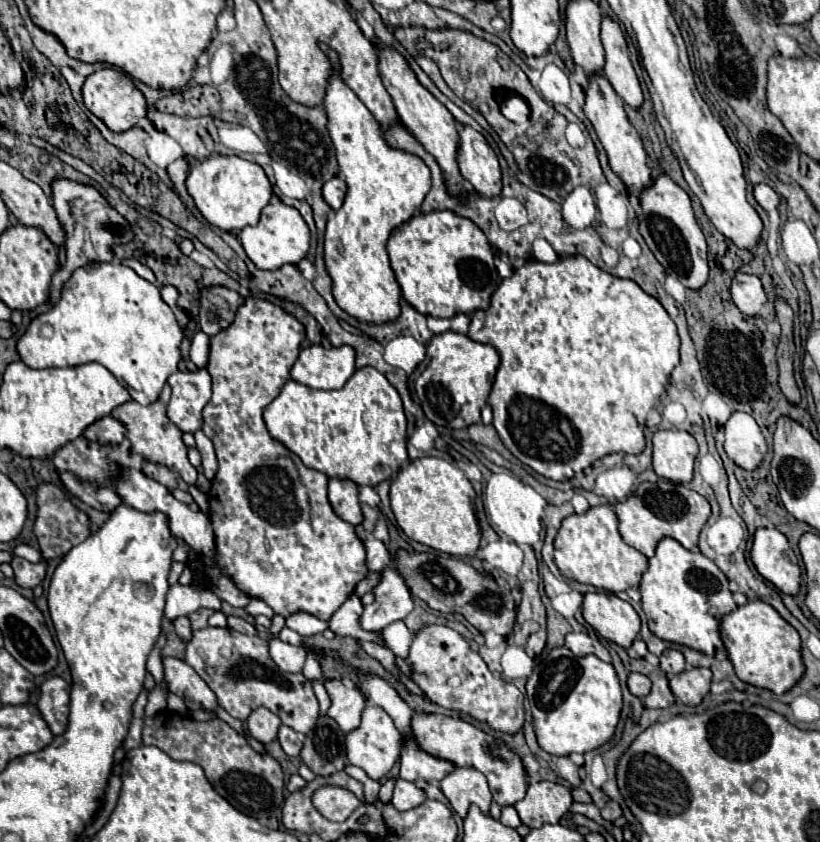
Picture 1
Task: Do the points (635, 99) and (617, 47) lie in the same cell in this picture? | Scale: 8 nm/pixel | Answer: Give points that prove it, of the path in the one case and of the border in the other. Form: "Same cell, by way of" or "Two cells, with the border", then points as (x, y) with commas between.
Same cell, by way of (628, 73)

